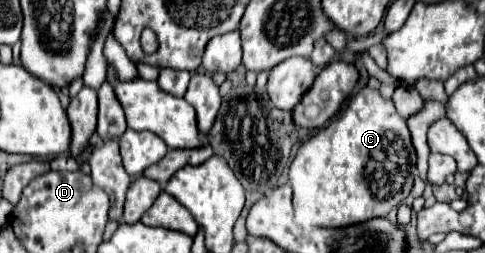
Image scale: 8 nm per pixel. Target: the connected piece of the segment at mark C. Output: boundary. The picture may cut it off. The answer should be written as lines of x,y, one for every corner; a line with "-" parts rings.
361,88
349,98
349,104
339,116
335,116
323,130
319,130
297,150
297,156
289,168
297,224
333,228
365,222
375,216
387,216
409,196
417,172
415,162
417,156
411,146
407,120
399,116
393,100
383,98
375,88

